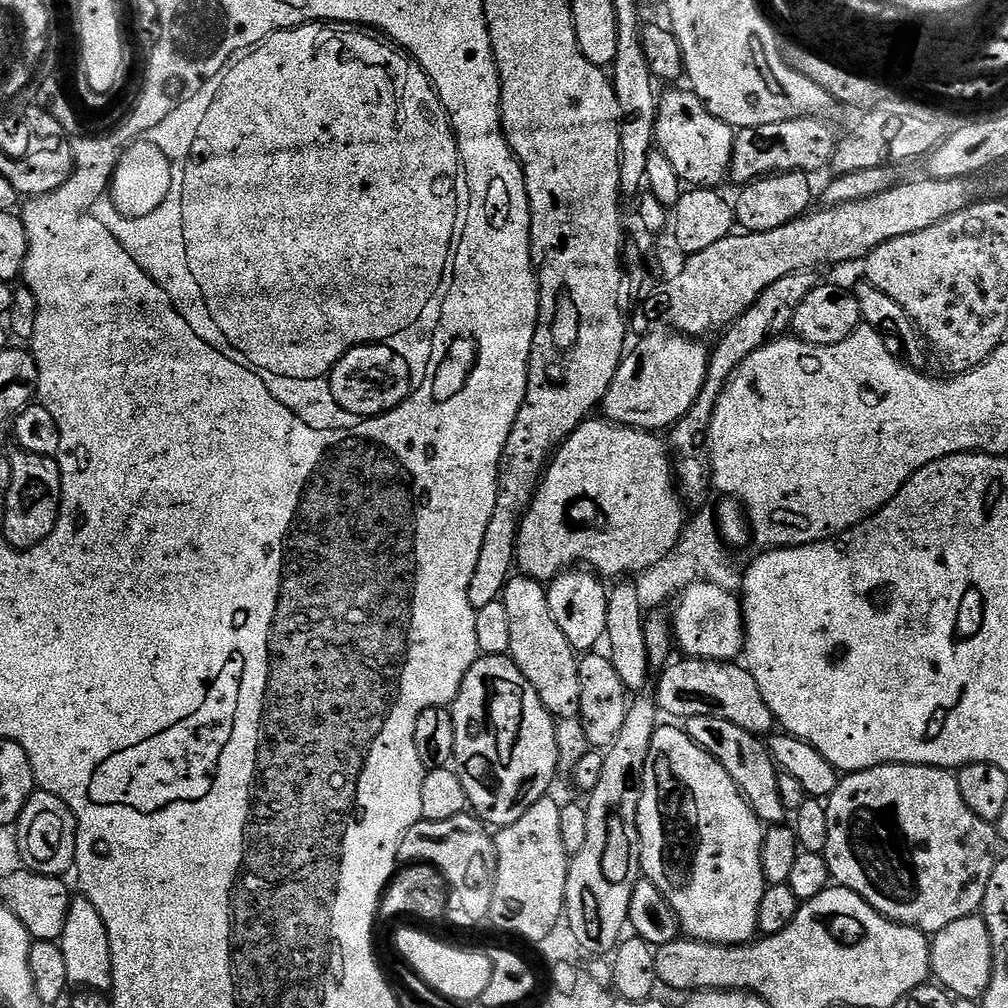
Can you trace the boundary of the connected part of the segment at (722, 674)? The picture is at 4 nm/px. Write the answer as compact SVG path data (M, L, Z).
M680 658L677 664L669 663L659 676L654 695L657 709L663 715L665 712L668 716L681 716L685 721L695 716L722 718L734 722L734 726L742 726L742 730L751 736L761 738L767 737L777 727L770 706L766 706L766 698L762 698L762 690L758 690L758 682L754 682L747 667L739 663Z

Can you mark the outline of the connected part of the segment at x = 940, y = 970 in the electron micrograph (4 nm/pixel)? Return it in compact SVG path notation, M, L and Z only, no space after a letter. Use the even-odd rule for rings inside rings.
M977 914L958 919L945 930L935 933L930 943L933 977L937 977L937 981L957 999L981 999L993 972L992 939L983 917Z

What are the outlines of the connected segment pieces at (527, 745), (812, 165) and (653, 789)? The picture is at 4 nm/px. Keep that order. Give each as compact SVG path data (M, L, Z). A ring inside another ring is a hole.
M481 656L470 666L455 700L450 705L454 722L454 770L466 790L471 811L485 825L502 829L518 822L534 802L549 795L548 787L560 764L560 748L556 745L557 721L542 706L542 698L526 682L522 670L508 656Z
M803 116L786 122L770 122L770 126L742 128L736 132L732 151L730 180L745 186L760 177L774 176L777 173L804 172L815 174L827 169L838 143L838 136L832 133L827 119L818 116Z
M657 727L654 738L650 742L650 754L644 767L644 786L640 790L638 802L638 830L640 831L640 870L643 879L654 882L658 890L666 898L680 919L681 933L687 939L700 940L703 944L746 944L758 936L758 906L762 902L762 894L766 887L762 870L762 842L766 831L765 825L756 817L754 810L746 802L746 798L738 790L734 778L722 770L722 766L702 746L698 746L688 736L683 727Z

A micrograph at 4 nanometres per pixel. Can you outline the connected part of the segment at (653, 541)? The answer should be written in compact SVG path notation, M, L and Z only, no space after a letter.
M589 418L576 427L570 433L568 439L559 448L555 449L554 455L543 473L540 487L537 488L536 495L532 497L532 502L528 505L528 510L520 522L520 533L516 536L515 567L523 575L529 576L531 580L541 582L551 582L560 573L575 569L577 566L587 566L591 571L604 578L609 578L608 576L616 576L612 578L628 578L633 574L645 571L650 566L654 566L656 562L661 562L668 552L675 550L684 535L686 527L686 515L684 516L683 508L685 505L682 503L682 497L674 479L674 460L670 455L669 445L665 441L663 444L656 436L659 435L655 431L628 428L625 424L614 424L612 421L603 418Z

